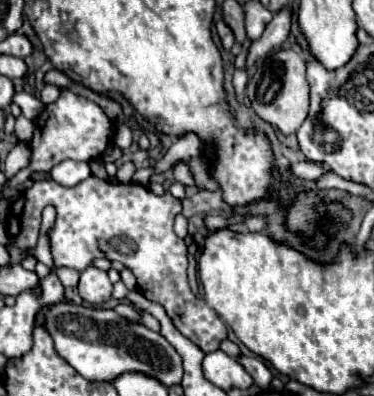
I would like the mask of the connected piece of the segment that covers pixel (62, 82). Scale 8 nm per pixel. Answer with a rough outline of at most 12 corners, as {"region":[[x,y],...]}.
{"region":[[59,70],[45,72],[43,82],[69,88],[69,80]]}

